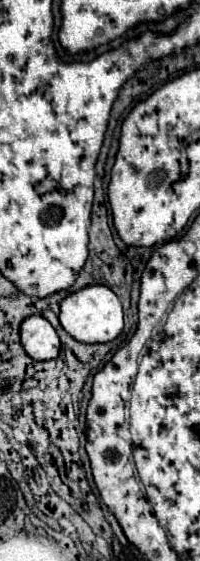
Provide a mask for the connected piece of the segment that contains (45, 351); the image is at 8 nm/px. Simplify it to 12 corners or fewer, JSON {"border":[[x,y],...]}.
{"border":[[41,315],[21,323],[21,345],[37,361],[55,359],[59,335]]}

